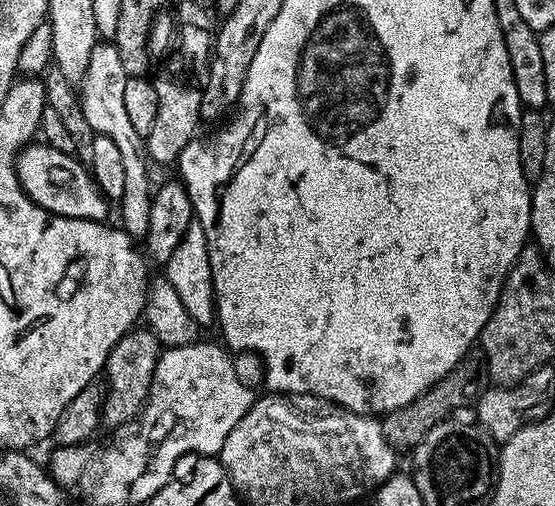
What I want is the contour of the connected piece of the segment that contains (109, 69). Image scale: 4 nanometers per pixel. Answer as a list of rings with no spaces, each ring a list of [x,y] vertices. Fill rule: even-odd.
[[[99,42],[89,54],[89,66],[85,70],[85,78],[81,81],[77,95],[85,114],[85,122],[89,122],[89,126],[96,134],[109,137],[121,153],[125,166],[121,227],[132,238],[143,238],[149,231],[153,184],[151,188],[151,180],[147,177],[149,160],[145,155],[144,137],[139,136],[137,130],[133,130],[133,125],[129,123],[129,114],[125,111],[125,82],[128,78],[125,74],[125,66],[121,66],[121,57],[117,55],[114,43]]]

